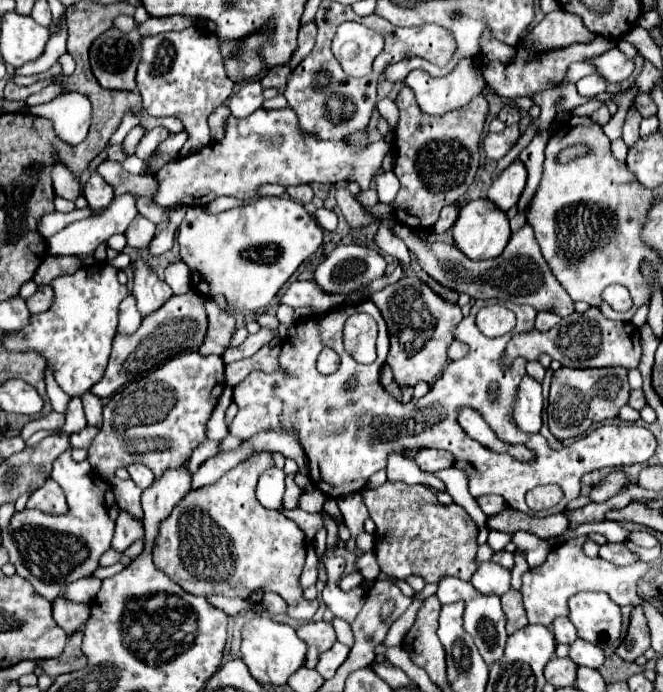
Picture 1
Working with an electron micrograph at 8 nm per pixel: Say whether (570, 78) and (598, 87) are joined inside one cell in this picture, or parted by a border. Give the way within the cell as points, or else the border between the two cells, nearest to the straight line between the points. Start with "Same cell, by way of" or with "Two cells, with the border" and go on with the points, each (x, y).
Two cells, with the border (575, 85), (578, 81), (580, 81), (580, 79), (582, 79), (582, 77), (587, 77), (588, 75), (596, 74)

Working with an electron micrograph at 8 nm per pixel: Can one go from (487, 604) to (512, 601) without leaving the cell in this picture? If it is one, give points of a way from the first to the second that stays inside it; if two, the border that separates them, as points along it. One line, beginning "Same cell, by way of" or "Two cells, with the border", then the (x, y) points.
Two cells, with the border (501, 598), (501, 606), (504, 610), (507, 619), (507, 625), (505, 626), (505, 628), (509, 636)

